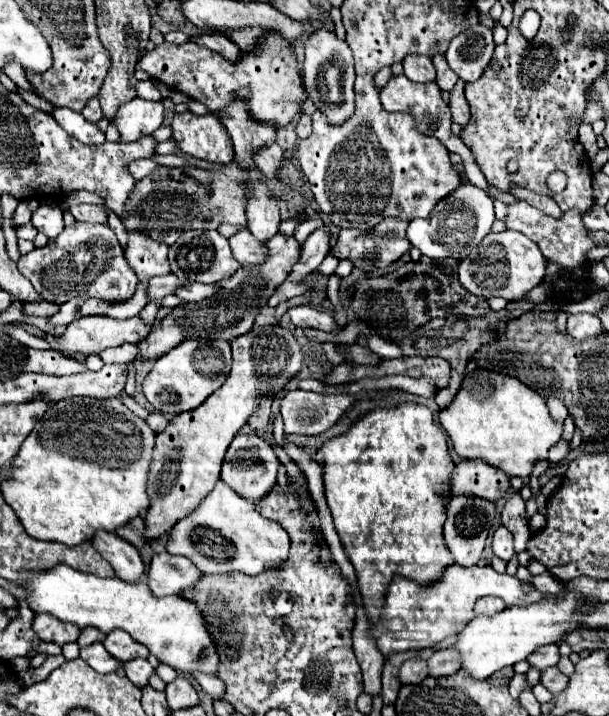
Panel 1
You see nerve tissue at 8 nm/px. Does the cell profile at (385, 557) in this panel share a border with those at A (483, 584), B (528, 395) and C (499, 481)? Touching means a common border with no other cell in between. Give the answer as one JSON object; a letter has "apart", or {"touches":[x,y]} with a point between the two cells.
{"A":{"touches":[414,582]},"B":{"touches":[445,433]},"C":{"touches":[451,480]}}

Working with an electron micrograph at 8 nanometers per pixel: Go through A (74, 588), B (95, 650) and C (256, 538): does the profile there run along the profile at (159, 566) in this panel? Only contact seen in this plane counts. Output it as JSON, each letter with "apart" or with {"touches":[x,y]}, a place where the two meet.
{"A":{"touches":[154,595]},"B":"apart","C":{"touches":[186,558]}}

